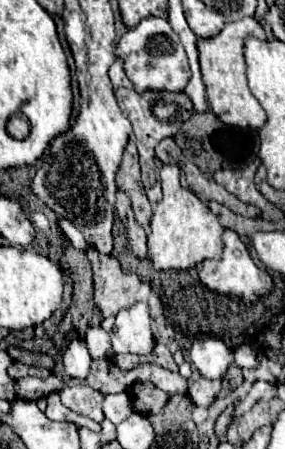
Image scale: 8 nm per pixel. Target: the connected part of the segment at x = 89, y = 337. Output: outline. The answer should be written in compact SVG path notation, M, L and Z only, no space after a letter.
M90 325L86 329L84 341L86 341L86 347L88 347L92 357L112 359L112 353L110 353L110 335L100 325Z

